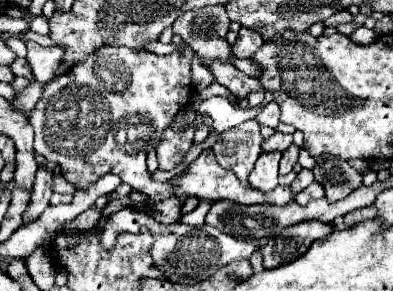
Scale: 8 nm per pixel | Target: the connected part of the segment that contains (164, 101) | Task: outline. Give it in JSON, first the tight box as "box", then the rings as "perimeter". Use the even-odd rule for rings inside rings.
{"box":[30,46,294,204],"perimeter":[[[100,46],[68,74],[46,84],[30,114],[30,124],[36,132],[34,150],[50,162],[56,162],[62,168],[62,176],[76,188],[86,188],[110,172],[120,176],[120,180],[134,190],[146,194],[152,202],[170,196],[180,198],[180,202],[192,196],[210,202],[232,200],[238,204],[290,202],[294,196],[288,186],[276,186],[272,192],[256,192],[256,188],[244,186],[230,170],[218,166],[212,150],[204,150],[190,162],[188,170],[178,180],[152,180],[146,168],[146,144],[158,140],[156,130],[168,128],[172,118],[190,104],[194,96],[190,72],[192,58],[194,52],[190,52],[188,46],[176,48],[168,56],[156,56],[126,46]]]}

